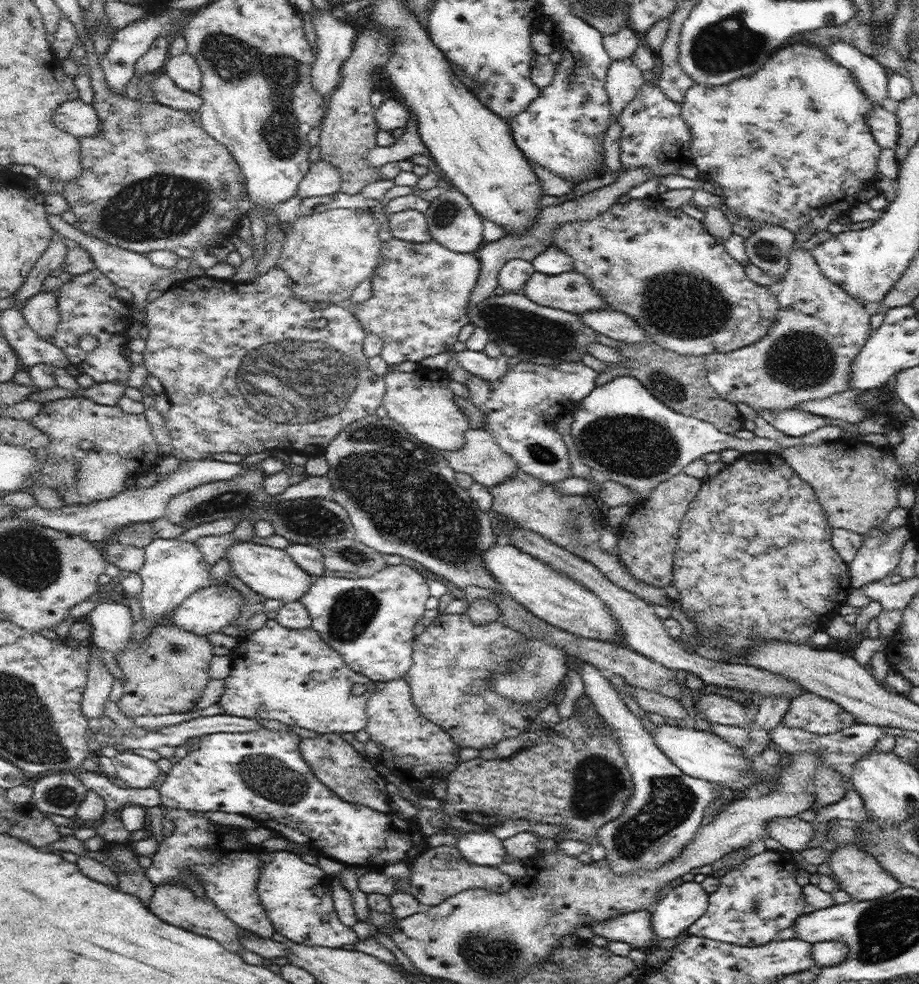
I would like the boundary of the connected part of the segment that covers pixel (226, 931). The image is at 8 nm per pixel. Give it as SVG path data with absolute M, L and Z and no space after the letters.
M175 884L159 886L149 908L161 920L167 920L167 924L179 924L179 928L187 928L189 932L199 932L199 936L211 936L213 940L219 940L219 944L223 944L223 948L227 948L229 952L243 950L243 946L237 940L239 936L245 936L245 930L237 928L237 924L231 922L207 896L195 898L187 886L175 886Z

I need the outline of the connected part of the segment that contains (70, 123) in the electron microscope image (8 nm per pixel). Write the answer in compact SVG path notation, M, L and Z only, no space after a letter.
M81 100L65 102L55 112L55 124L75 136L99 136L103 130L103 120L93 104Z

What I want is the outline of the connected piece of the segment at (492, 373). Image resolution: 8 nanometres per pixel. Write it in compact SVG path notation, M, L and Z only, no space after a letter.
M463 350L463 352L457 352L455 354L459 366L463 370L467 370L469 374L473 376L479 376L483 380L491 380L491 382L497 382L501 376L507 374L507 356L501 354L497 358L491 358L487 356L485 352L471 352L471 350Z

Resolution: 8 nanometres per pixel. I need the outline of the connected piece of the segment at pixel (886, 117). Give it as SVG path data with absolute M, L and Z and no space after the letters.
M879 104L865 116L869 130L875 138L875 142L881 146L881 150L895 148L899 140L899 124L897 124L897 114L885 112Z

